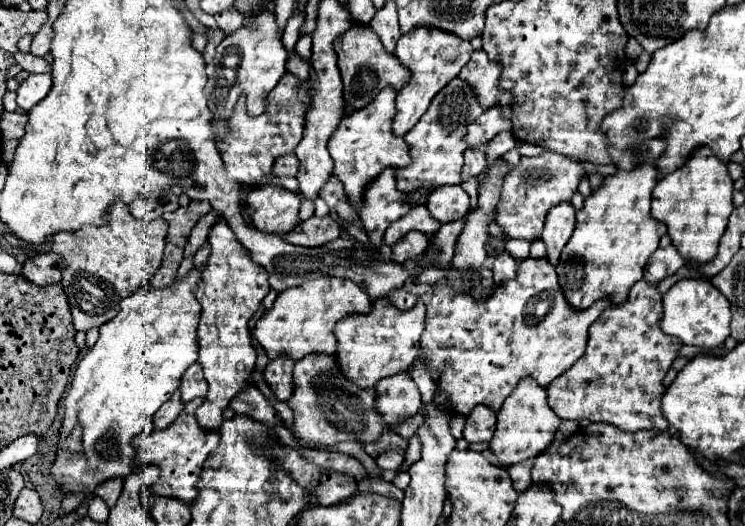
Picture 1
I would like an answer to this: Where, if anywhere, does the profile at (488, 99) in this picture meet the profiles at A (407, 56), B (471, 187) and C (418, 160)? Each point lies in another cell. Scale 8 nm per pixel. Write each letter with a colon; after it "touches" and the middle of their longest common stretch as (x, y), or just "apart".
A: touches (465, 63)
B: apart
C: touches (473, 90)

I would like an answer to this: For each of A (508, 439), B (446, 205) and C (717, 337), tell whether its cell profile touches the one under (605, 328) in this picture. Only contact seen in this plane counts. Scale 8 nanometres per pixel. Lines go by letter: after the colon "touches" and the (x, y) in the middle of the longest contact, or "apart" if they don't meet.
A: touches (550, 406)
B: apart
C: touches (661, 327)

